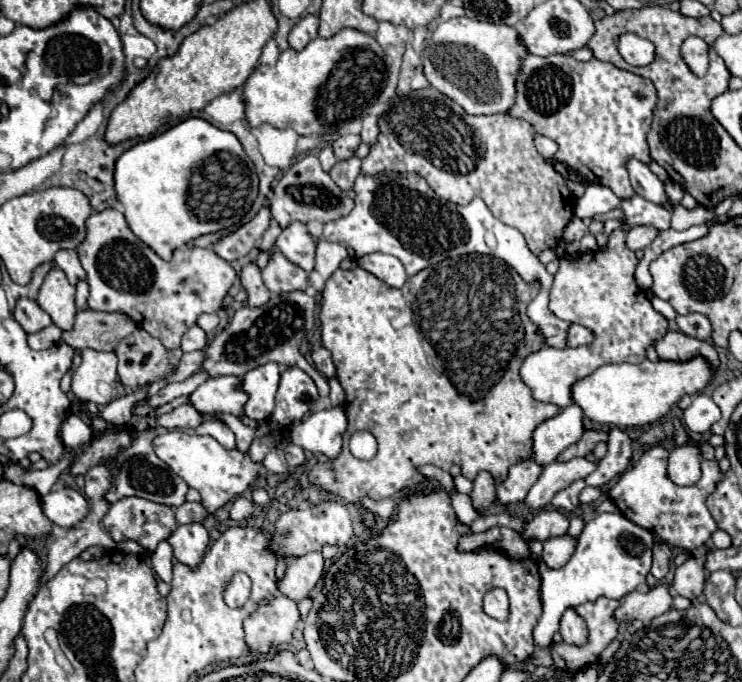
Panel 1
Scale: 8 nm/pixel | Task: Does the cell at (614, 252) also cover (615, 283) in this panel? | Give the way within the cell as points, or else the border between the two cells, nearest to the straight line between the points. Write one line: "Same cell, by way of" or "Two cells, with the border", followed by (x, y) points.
Same cell, by way of (616, 268)

